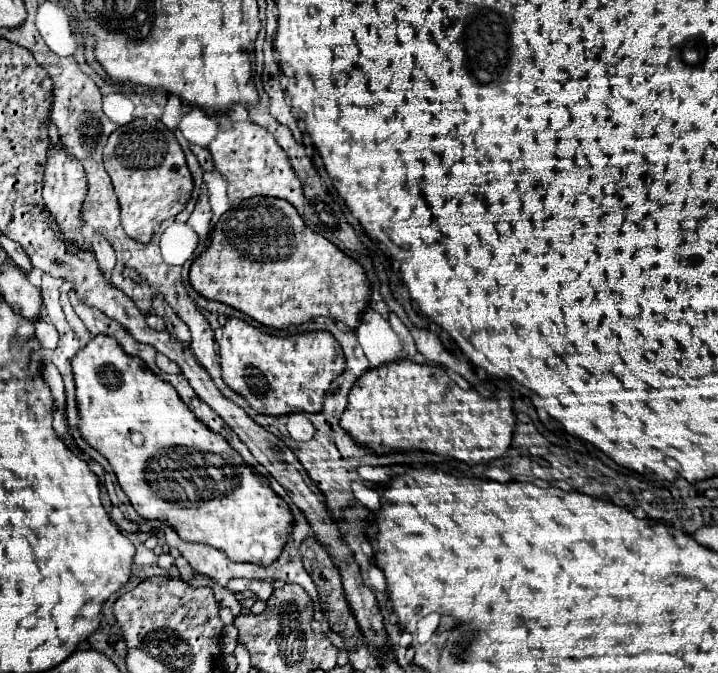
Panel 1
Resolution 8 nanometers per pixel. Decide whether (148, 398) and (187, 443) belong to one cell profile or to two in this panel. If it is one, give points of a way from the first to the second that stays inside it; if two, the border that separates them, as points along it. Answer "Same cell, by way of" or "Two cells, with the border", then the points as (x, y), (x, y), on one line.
Same cell, by way of (169, 422)

